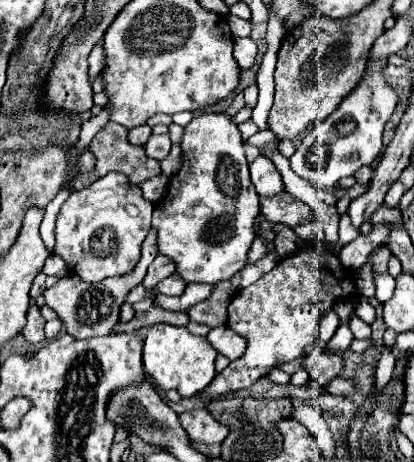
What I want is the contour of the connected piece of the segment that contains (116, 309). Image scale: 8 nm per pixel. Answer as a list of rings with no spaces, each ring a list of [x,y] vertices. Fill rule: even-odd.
[[[150,230],[150,234],[146,236],[144,244],[142,244],[142,258],[136,264],[136,268],[120,278],[106,278],[102,282],[90,284],[80,280],[76,274],[68,274],[64,278],[60,278],[52,288],[44,290],[44,298],[46,304],[58,312],[60,320],[66,324],[68,334],[74,338],[92,338],[92,336],[106,336],[110,334],[112,326],[118,322],[118,314],[120,314],[120,306],[126,300],[126,294],[138,286],[142,282],[142,278],[146,276],[148,264],[156,258],[156,230]]]

